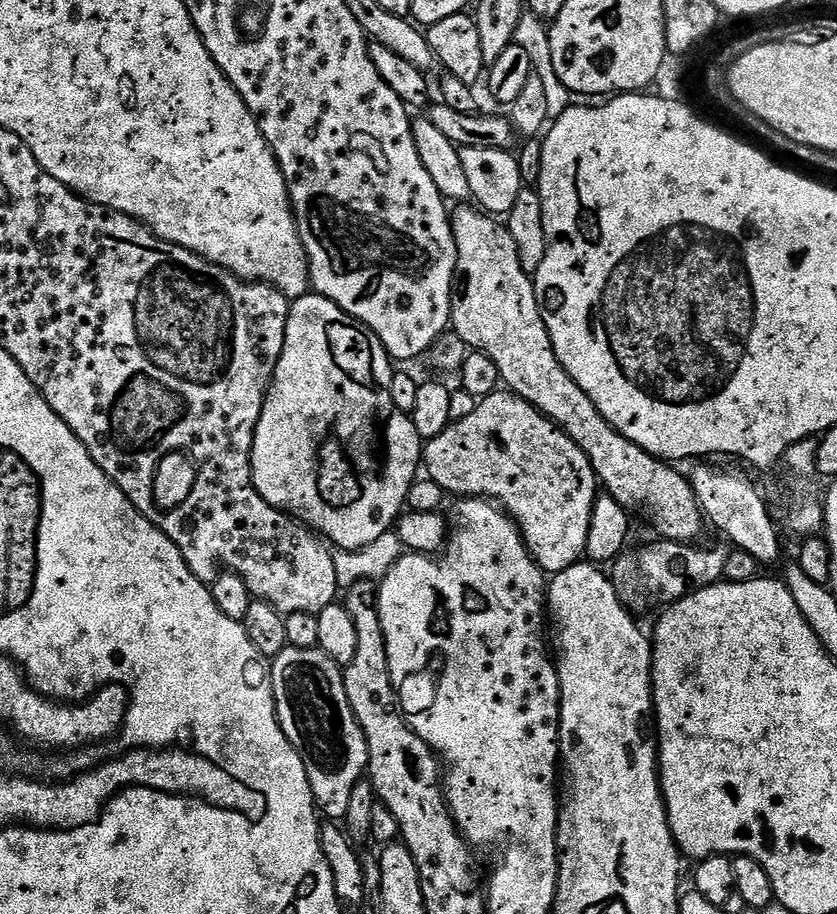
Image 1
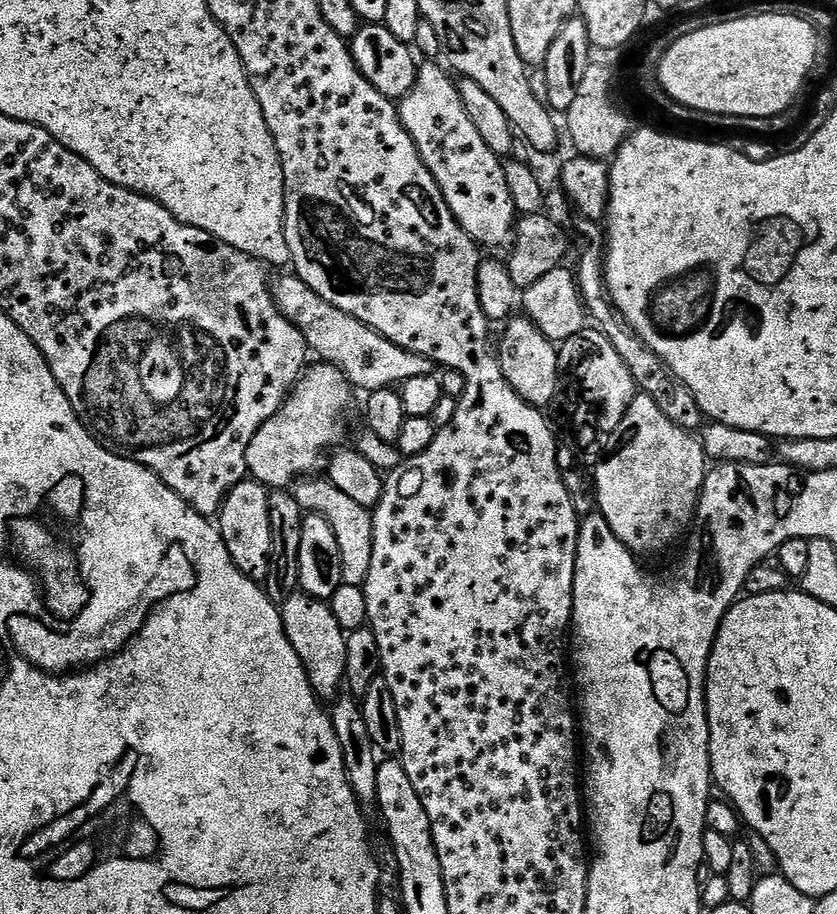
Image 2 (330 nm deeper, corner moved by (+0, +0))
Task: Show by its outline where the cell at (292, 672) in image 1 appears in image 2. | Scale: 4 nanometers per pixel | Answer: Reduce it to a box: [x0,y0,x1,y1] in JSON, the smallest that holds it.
[280,594,348,701]

